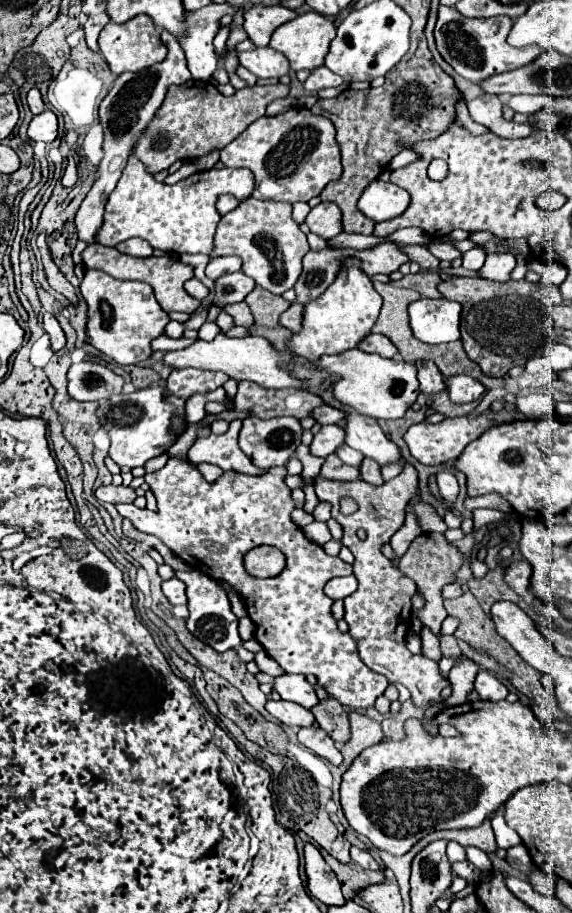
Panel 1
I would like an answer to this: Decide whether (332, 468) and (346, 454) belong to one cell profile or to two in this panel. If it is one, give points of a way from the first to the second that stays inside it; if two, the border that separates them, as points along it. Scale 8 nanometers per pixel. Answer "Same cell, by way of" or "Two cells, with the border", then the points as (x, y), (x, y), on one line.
Two cells, with the border (336, 453), (339, 456), (339, 459), (343, 461), (343, 463), (359, 468)

